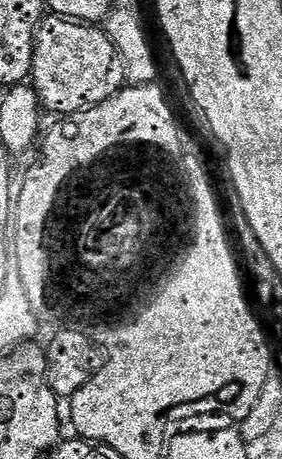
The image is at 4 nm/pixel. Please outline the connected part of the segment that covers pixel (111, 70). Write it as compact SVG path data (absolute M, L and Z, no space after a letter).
M61 18L43 19L38 37L34 39L34 70L32 73L32 87L38 94L39 105L47 113L59 112L58 116L65 118L90 107L100 106L108 101L127 83L126 67L116 46L101 27L92 24L79 24L72 20Z

